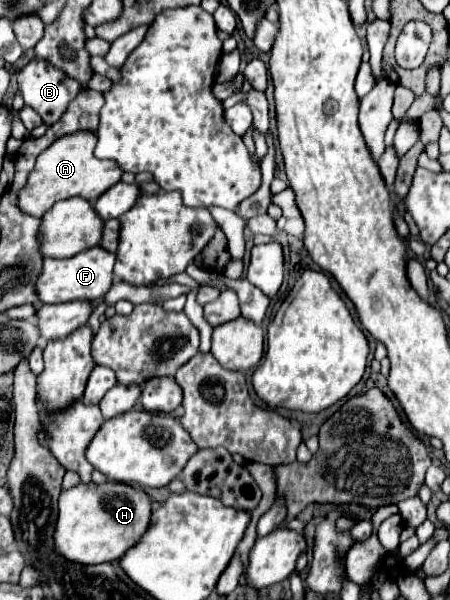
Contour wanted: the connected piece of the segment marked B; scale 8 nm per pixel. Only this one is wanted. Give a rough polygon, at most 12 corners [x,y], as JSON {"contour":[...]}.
{"contour":[[31,60],[19,92],[47,126],[83,90],[63,70]]}

